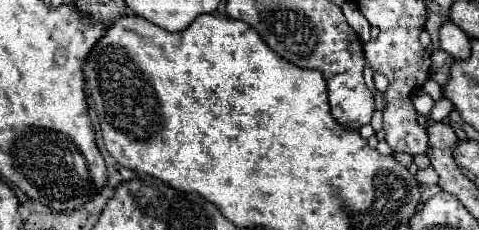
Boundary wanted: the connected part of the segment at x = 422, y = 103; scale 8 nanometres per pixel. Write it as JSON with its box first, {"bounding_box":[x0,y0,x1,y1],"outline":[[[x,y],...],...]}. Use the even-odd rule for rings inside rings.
{"bounding_box":[414,91,434,113],"outline":[[[418,91],[418,93],[414,95],[414,103],[416,103],[416,111],[418,111],[418,113],[430,113],[430,109],[432,109],[432,105],[434,105],[432,97],[430,97],[428,93],[424,93],[424,91]]]}

